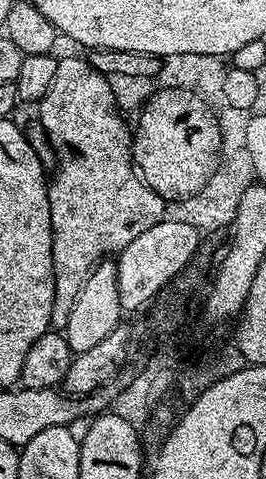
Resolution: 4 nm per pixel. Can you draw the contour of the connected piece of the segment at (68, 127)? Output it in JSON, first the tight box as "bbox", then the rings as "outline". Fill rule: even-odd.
{"bbox":[39,55,166,329],"outline":[[[69,55],[58,58],[55,65],[55,81],[51,81],[51,89],[47,89],[47,97],[43,97],[39,104],[41,116],[39,122],[45,131],[46,140],[55,152],[57,151],[57,172],[52,172],[51,182],[49,183],[49,208],[51,209],[51,233],[53,240],[51,241],[51,253],[53,254],[53,276],[55,277],[55,302],[51,305],[51,321],[50,328],[64,329],[67,325],[67,317],[71,317],[71,309],[75,305],[75,297],[79,297],[79,289],[83,289],[83,285],[87,281],[87,277],[91,277],[93,268],[102,262],[106,257],[112,256],[114,253],[120,253],[127,245],[131,245],[131,241],[135,241],[135,237],[139,237],[139,233],[144,233],[146,229],[151,229],[151,225],[160,223],[166,218],[165,207],[166,200],[159,197],[159,193],[155,193],[141,178],[133,161],[133,136],[131,127],[124,123],[122,118],[123,112],[118,107],[114,88],[110,76],[99,73],[99,69],[95,69],[88,61],[88,58],[77,55]]]}

